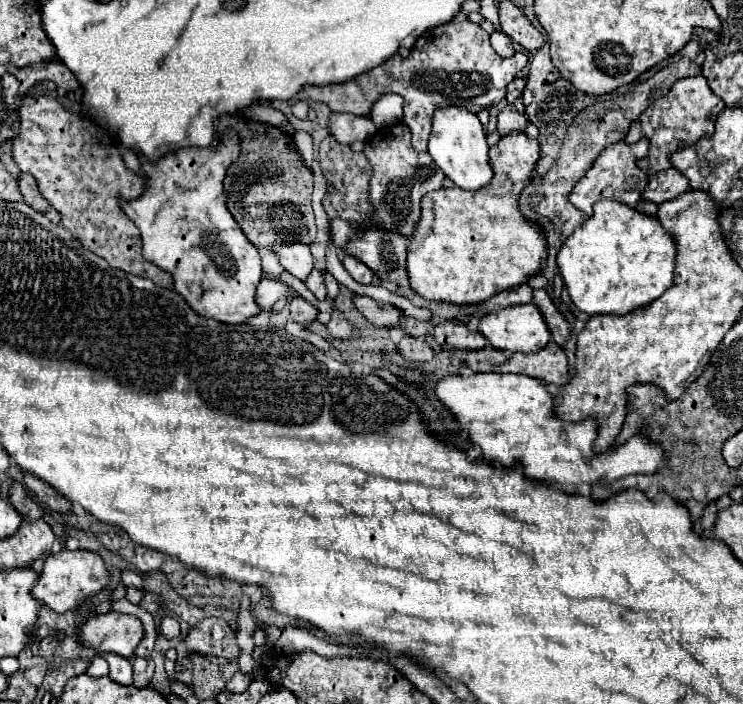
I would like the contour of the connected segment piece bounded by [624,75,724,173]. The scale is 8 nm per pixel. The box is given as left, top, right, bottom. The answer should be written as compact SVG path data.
M702 75L686 77L686 79L680 79L678 83L674 83L674 87L670 89L670 93L666 97L652 103L640 115L640 119L630 127L624 141L636 143L646 137L650 141L650 151L646 157L648 171L658 173L658 171L670 167L670 161L668 161L670 153L674 153L682 147L690 147L702 137L710 137L714 133L716 117L722 109L724 109L724 103L710 91L710 87L706 87L706 79Z

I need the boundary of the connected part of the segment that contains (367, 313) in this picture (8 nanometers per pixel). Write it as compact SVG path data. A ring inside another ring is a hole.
M354 295L354 307L374 325L374 327L394 327L400 325L402 321L402 311L386 305L386 303L378 303L366 295Z

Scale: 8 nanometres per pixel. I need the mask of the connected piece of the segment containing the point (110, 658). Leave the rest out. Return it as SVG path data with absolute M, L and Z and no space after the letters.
M106 655L106 661L110 663L110 679L120 685L132 685L132 665L126 659L120 659L118 655Z

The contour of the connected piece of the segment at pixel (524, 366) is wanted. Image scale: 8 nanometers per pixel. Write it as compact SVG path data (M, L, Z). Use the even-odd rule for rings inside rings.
M550 341L544 349L534 355L514 353L505 363L500 365L498 373L526 374L528 377L546 381L548 385L566 385L570 381L568 359L554 341Z

